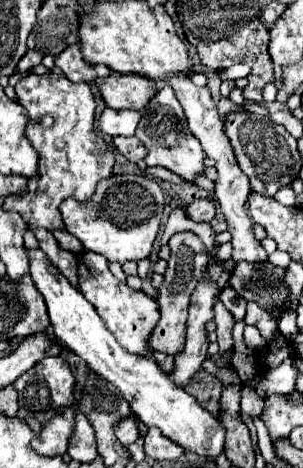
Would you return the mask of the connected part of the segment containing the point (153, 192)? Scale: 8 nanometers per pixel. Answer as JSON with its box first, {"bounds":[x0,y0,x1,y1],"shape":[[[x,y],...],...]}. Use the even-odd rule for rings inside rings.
{"bounds":[59,175,163,261],"shape":[[[111,175],[99,181],[87,201],[65,199],[59,205],[65,231],[75,235],[81,245],[101,253],[107,261],[139,261],[149,257],[163,217],[163,193],[157,181],[145,175]]]}

